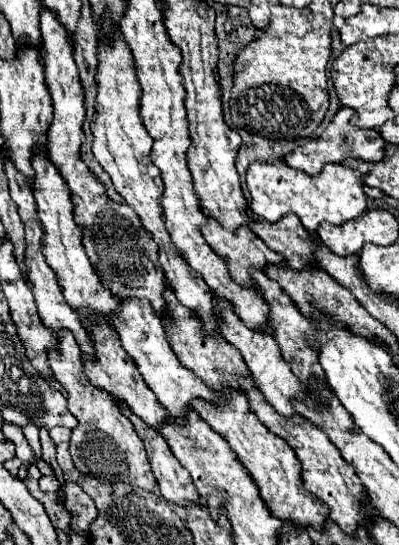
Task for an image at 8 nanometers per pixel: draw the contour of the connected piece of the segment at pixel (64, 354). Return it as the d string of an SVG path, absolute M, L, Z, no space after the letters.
M63 328L61 332L57 332L57 340L59 340L59 348L49 350L47 356L49 356L49 366L53 372L53 378L61 384L61 388L69 400L69 412L79 420L79 428L73 430L71 448L69 448L75 466L81 472L91 474L99 480L127 482L131 486L153 490L155 476L151 472L143 442L135 434L131 420L121 414L119 406L115 404L115 400L109 392L105 392L103 388L97 388L89 382L89 378L83 372L83 364L79 358L81 352L75 342L75 336Z

